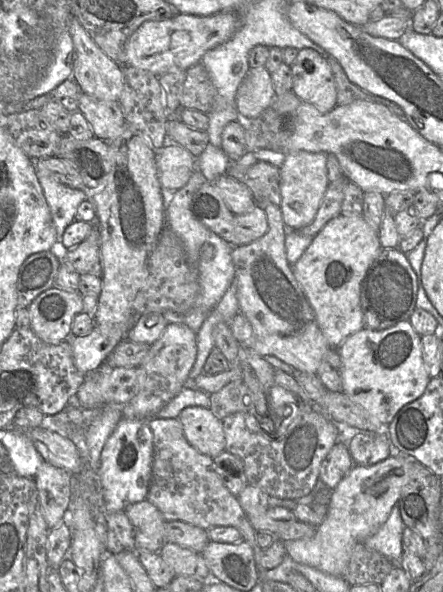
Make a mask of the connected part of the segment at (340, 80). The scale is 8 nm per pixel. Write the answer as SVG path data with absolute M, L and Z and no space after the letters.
M334 57L328 58L327 61L331 67L336 84L337 105L347 105L356 100L363 100L384 104L393 110L396 114L403 114L402 109L395 103L384 98L371 95L352 83L345 73L343 67Z

